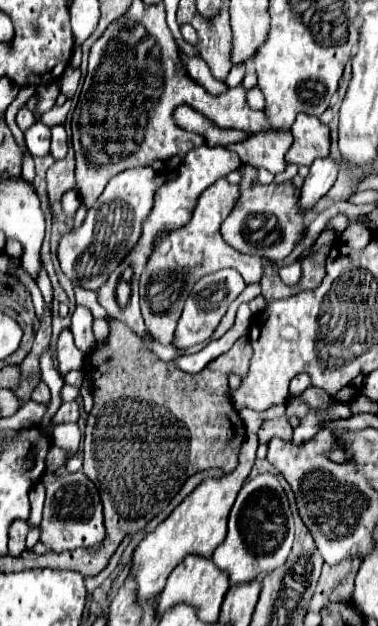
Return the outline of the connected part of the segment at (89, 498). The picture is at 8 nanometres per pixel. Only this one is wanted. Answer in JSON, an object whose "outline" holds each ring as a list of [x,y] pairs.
{"outline":[[[64,473],[62,477],[44,475],[42,483],[46,485],[46,503],[44,517],[40,523],[40,539],[52,551],[72,551],[78,547],[94,547],[104,539],[104,513],[102,501],[96,485],[82,473]]]}

